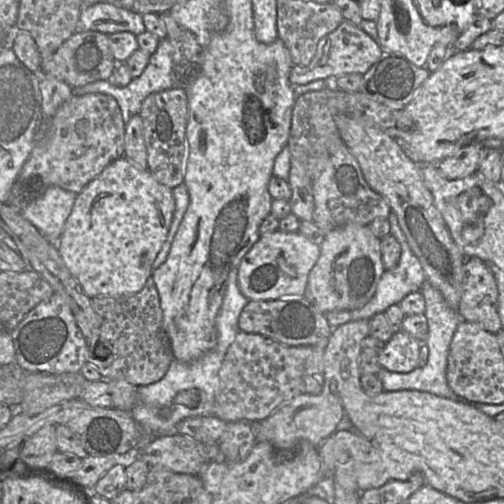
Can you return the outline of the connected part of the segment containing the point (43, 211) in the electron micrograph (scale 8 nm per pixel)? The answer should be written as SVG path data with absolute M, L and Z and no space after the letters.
M52 186L39 198L26 205L20 214L49 240L57 242L76 197L77 194L73 192Z

